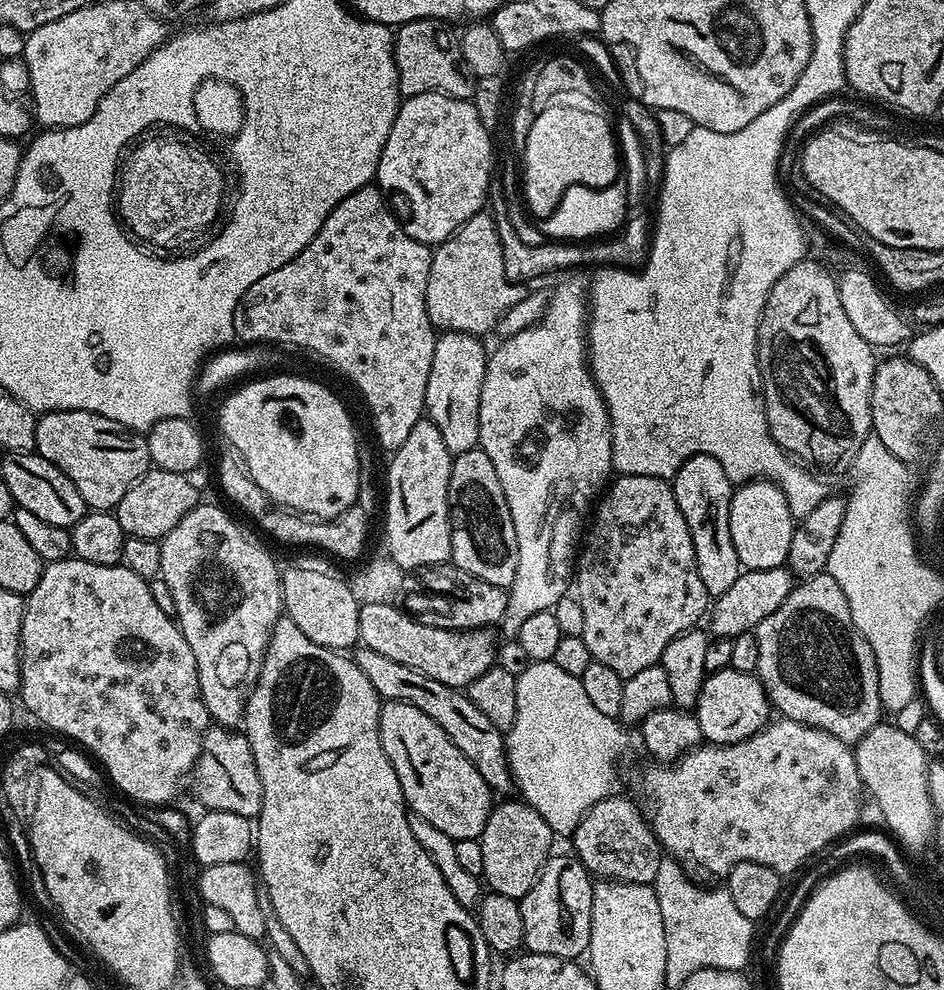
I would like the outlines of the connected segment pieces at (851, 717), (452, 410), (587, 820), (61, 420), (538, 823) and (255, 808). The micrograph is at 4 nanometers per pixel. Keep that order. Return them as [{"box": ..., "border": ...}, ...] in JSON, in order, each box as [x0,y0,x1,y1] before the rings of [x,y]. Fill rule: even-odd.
[{"box":[754,570,882,746],"border":[[[827,570],[808,580],[800,580],[786,602],[782,602],[774,614],[762,618],[754,631],[758,638],[755,675],[760,677],[769,705],[775,711],[777,708],[780,711],[777,713],[783,719],[826,730],[826,734],[834,734],[834,738],[849,746],[855,745],[872,727],[881,723],[882,709],[878,694],[880,679],[874,650],[870,650],[870,642],[866,642],[866,638],[862,638],[854,626],[854,618],[850,618],[850,602],[846,602],[842,586],[834,582]]]},{"box":[424,332,489,454],"border":[[[440,332],[434,346],[434,362],[430,362],[430,378],[426,378],[424,411],[427,419],[438,426],[446,450],[453,454],[465,452],[480,443],[480,395],[482,378],[486,374],[489,353],[484,352],[485,341],[478,336],[461,332]]]},{"box":[570,795,662,885],"border":[[[610,795],[602,802],[590,806],[590,810],[570,834],[571,851],[593,877],[653,885],[662,857],[661,846],[641,807],[620,795]]]},{"box":[35,410,150,512],"border":[[[86,410],[43,413],[36,421],[35,453],[74,482],[85,509],[98,512],[117,508],[123,495],[150,469],[148,441],[141,433]]]},{"box":[478,799,554,901],"border":[[[515,799],[493,807],[478,839],[482,846],[483,883],[493,892],[520,901],[534,886],[542,866],[553,851],[554,833],[550,826],[546,826],[546,818],[542,818],[538,810],[524,803],[523,799]]]},{"box":[190,726,262,818],"border":[[[219,726],[209,727],[204,734],[204,747],[190,773],[192,792],[201,809],[213,812],[242,814],[249,818],[259,817],[262,810],[262,782],[250,750],[250,742],[243,731]]]}]

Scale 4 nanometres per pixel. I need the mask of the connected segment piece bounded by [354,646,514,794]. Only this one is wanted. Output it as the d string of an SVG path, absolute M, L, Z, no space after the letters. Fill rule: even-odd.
M360 646L355 649L354 663L366 678L370 678L370 686L380 695L381 701L406 702L410 706L418 706L422 714L430 714L442 730L446 730L446 738L466 754L466 758L476 767L478 774L487 782L493 793L513 791L512 771L508 769L508 749L506 736L470 702L470 698L458 688L451 688L434 678L426 678L418 670L410 670L410 666L402 666L402 662L393 662L375 650Z

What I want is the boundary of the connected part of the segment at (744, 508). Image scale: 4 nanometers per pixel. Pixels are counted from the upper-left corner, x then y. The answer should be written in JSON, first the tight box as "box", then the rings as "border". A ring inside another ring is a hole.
{"box":[730,480,796,572],"border":[[[749,480],[733,491],[730,502],[730,538],[734,538],[734,550],[738,550],[741,569],[753,572],[785,567],[790,552],[790,538],[796,525],[788,499],[771,480]]]}

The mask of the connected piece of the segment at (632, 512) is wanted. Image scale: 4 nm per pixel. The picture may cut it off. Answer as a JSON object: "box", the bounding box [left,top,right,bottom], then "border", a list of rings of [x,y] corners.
{"box":[574,475,710,678],"border":[[[617,475],[607,485],[591,513],[578,552],[574,595],[582,602],[582,636],[593,660],[602,662],[602,666],[610,666],[610,670],[618,670],[618,674],[625,678],[638,674],[638,670],[657,667],[662,650],[666,650],[674,638],[697,627],[703,616],[705,619],[710,597],[698,575],[690,526],[686,526],[686,518],[682,518],[682,510],[678,510],[668,480]]]}

